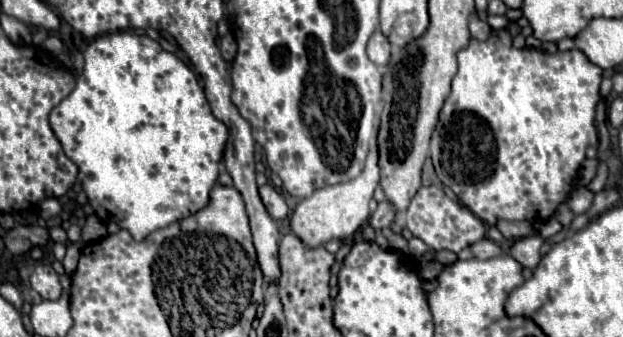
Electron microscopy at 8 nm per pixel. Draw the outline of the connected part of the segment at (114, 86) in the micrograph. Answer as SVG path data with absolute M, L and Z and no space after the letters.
M115 32L115 34L103 34L99 38L95 38L87 50L85 50L85 70L83 74L77 78L77 86L75 90L61 100L59 106L55 106L49 114L49 124L51 130L55 132L57 140L63 146L63 152L67 154L69 160L73 160L79 166L79 180L83 184L83 190L89 196L91 206L95 208L97 216L101 220L115 220L121 228L129 230L133 234L135 240L143 240L145 236L149 236L151 232L169 226L171 222L177 222L181 218L191 216L193 212L199 212L205 204L209 204L209 192L219 176L219 164L221 164L221 152L225 150L225 140L227 140L227 128L225 124L221 124L221 120L217 120L211 114L211 108L205 100L203 88L197 82L197 76L171 52L165 52L159 42L151 40L149 36L139 36L133 32Z

